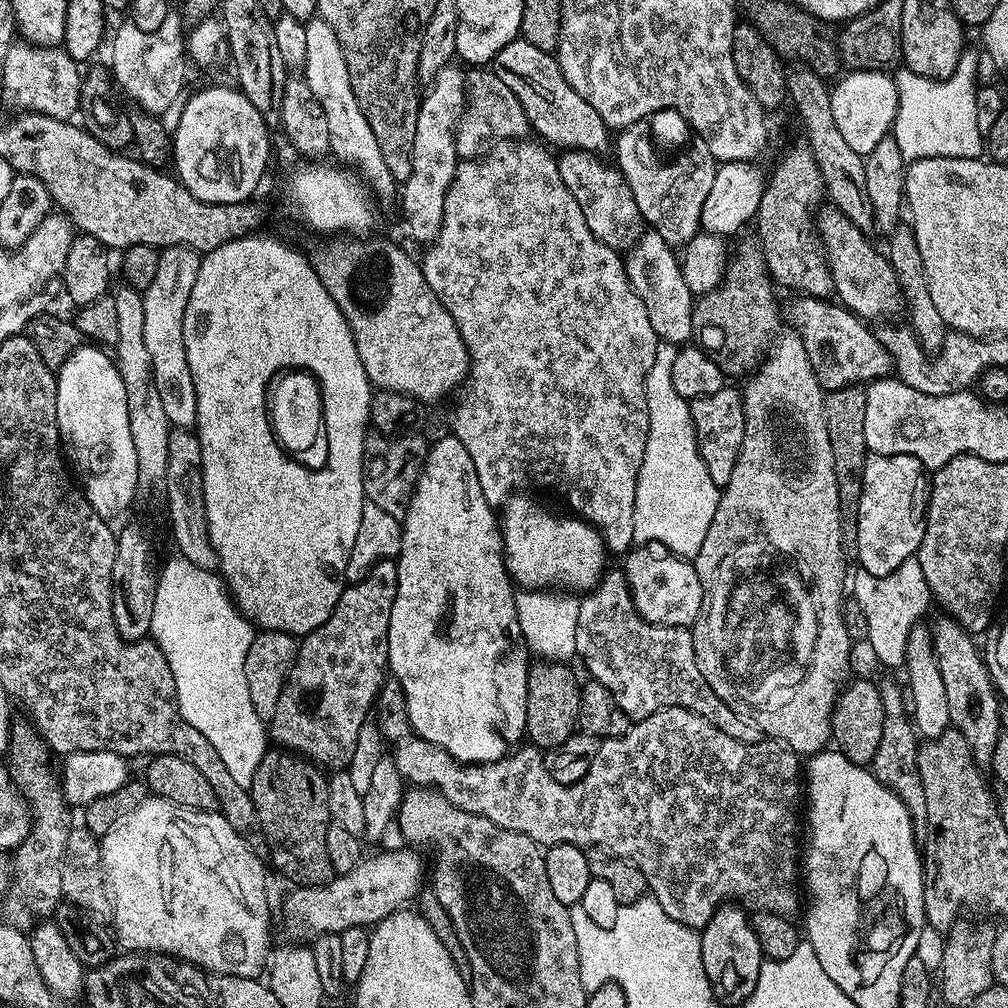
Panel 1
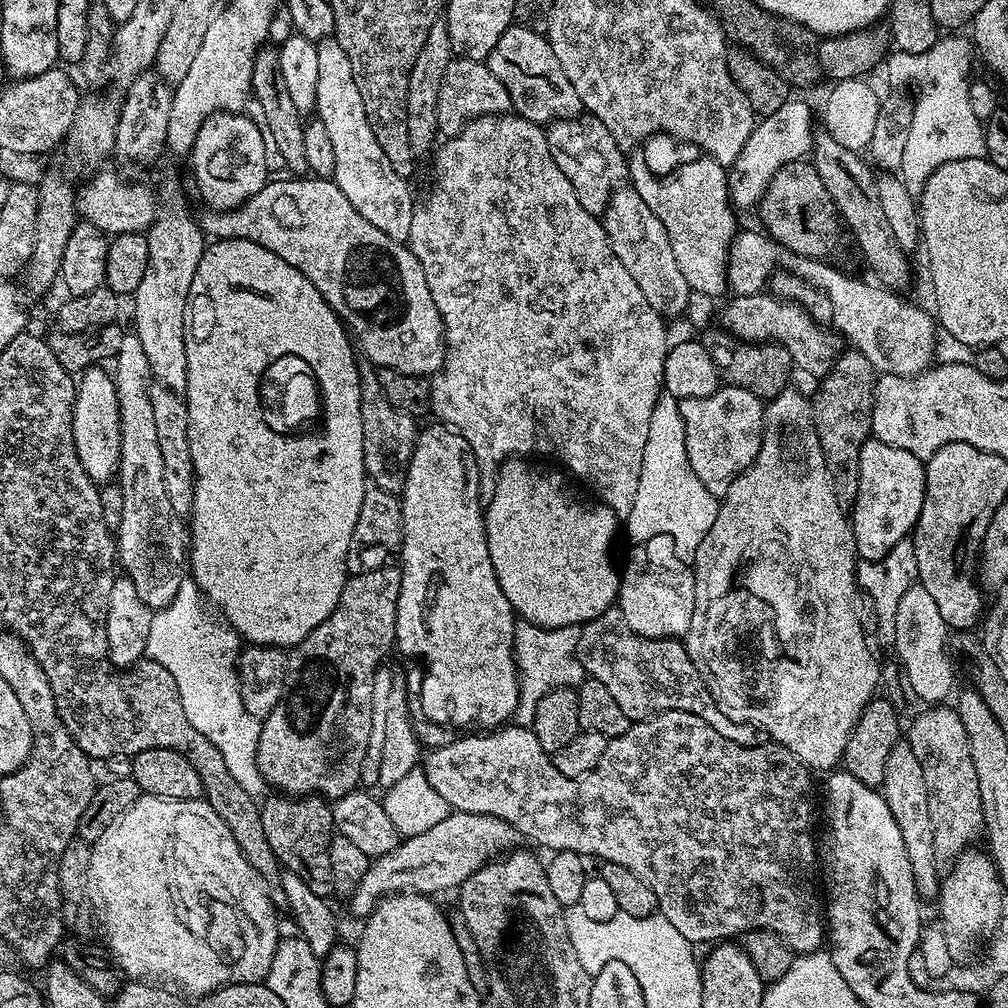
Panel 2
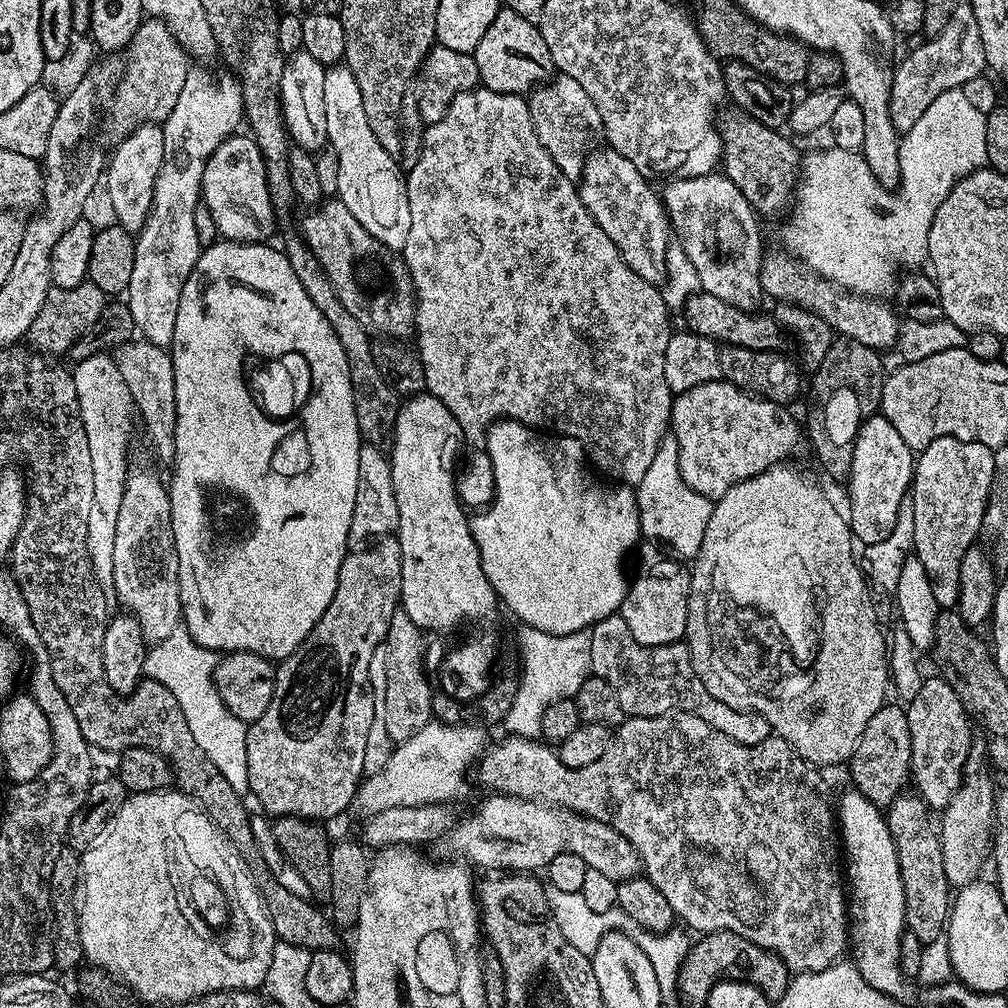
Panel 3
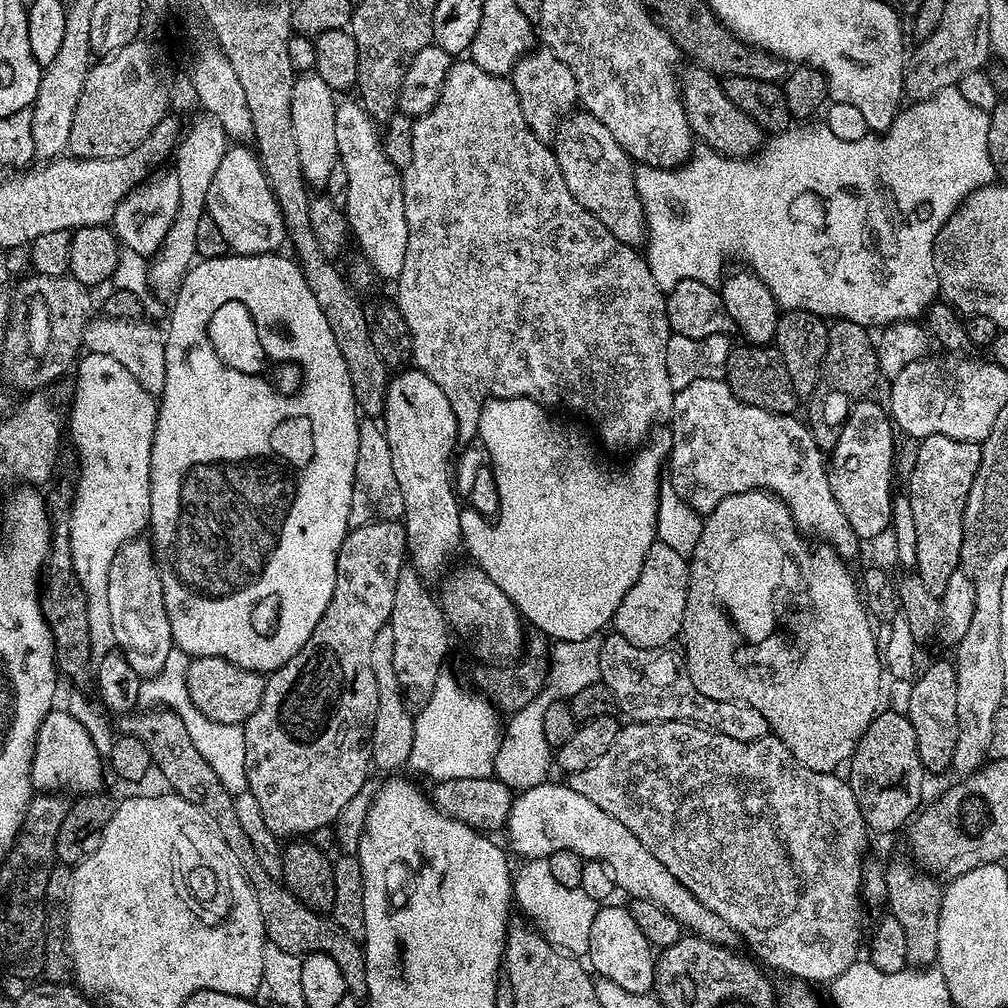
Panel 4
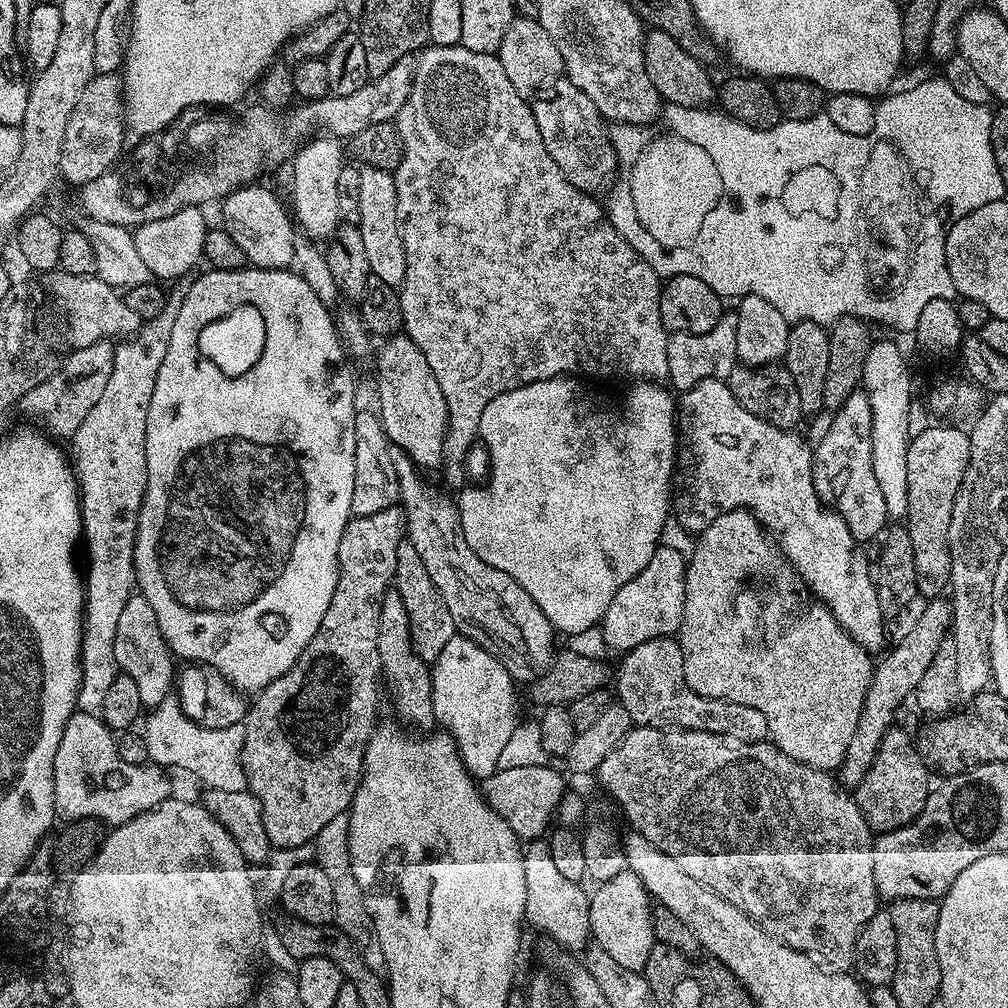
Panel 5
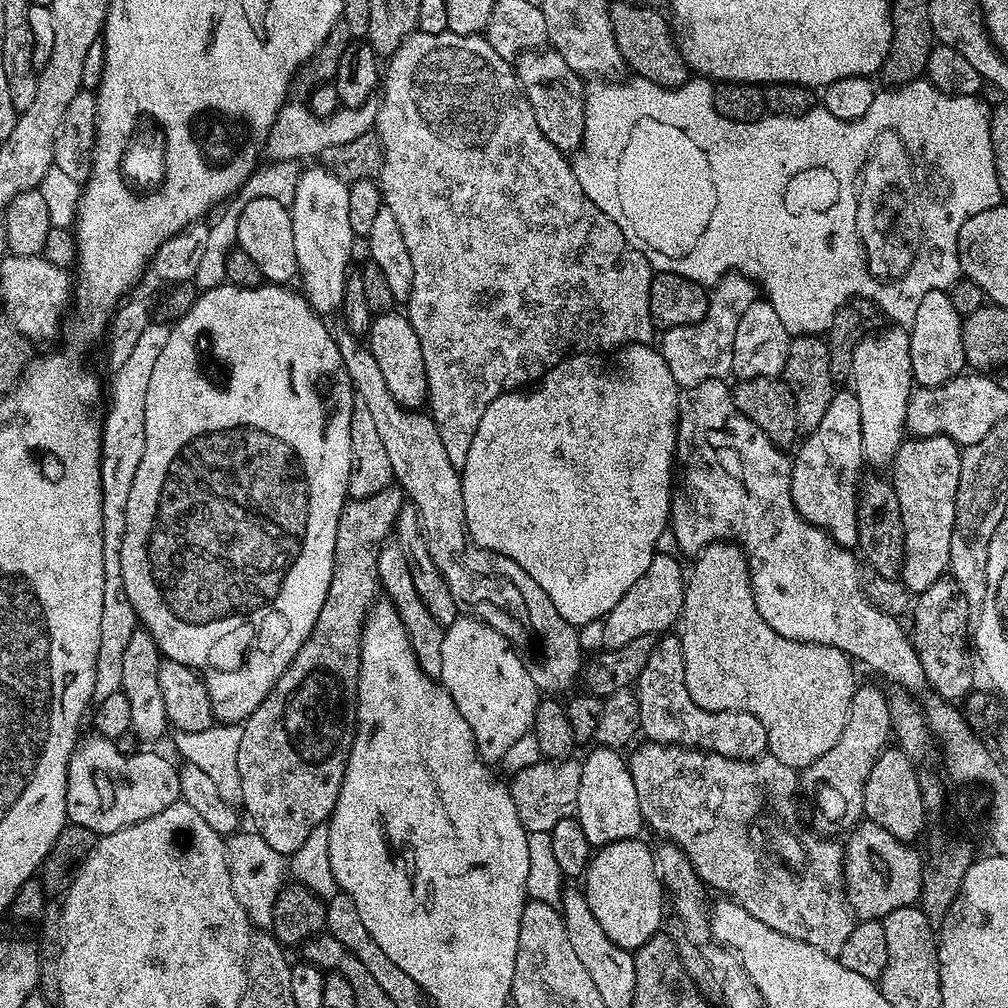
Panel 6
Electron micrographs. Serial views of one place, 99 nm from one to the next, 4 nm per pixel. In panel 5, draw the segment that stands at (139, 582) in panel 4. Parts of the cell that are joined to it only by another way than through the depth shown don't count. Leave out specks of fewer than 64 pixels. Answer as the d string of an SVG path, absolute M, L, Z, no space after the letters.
M134 594L122 606L122 614L118 618L118 630L114 634L114 658L117 669L123 675L134 678L138 686L138 695L142 698L144 708L151 710L162 701L169 699L174 688L174 657L168 643L162 638L162 630L158 630L158 622L154 618L154 610L150 602L139 594Z

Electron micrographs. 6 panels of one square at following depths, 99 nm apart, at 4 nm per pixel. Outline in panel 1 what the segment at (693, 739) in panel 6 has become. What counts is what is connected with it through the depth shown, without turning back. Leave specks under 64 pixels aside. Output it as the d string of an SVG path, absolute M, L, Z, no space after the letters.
M605 571L600 583L580 600L576 656L588 667L587 675L614 694L614 702L626 710L629 721L644 720L663 708L689 708L730 738L747 744L756 744L762 738L758 725L726 706L710 690L696 661L689 629L658 626L641 618L623 571Z

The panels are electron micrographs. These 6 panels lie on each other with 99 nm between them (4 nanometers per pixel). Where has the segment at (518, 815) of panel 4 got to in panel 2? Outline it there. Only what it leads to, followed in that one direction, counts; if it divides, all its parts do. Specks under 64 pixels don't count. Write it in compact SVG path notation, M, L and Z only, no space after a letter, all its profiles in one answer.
M449 811L438 826L422 830L422 834L401 839L389 853L373 859L362 882L350 894L352 912L359 918L366 918L373 912L379 901L397 892L418 892L437 894L447 888L459 889L470 874L474 874L489 860L517 847L518 833L514 826L486 814Z

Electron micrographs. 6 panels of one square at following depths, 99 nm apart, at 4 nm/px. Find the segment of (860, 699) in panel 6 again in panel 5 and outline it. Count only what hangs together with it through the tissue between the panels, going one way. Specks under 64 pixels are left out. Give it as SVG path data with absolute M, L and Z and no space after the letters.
M932 598L920 612L920 617L912 624L912 629L896 644L893 652L885 651L875 661L870 686L866 690L866 696L862 702L862 712L858 714L858 724L854 730L854 736L850 738L850 744L846 746L846 754L838 769L838 780L843 787L854 790L862 782L866 770L874 760L874 754L878 752L878 746L882 738L893 727L892 712L900 708L904 699L911 697L916 691L918 682L922 682L922 674L938 658L936 652L940 643L945 643L950 632L952 622L952 605L947 599Z

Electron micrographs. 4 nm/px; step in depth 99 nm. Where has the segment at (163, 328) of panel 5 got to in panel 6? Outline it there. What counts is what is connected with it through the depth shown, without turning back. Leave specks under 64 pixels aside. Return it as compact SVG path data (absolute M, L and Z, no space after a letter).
M151 322L146 330L139 335L130 358L120 369L111 373L112 389L106 392L106 411L104 425L100 435L100 481L102 482L102 570L104 585L102 586L102 632L100 645L96 655L96 673L94 674L93 701L106 698L106 694L120 691L122 682L122 650L126 642L130 642L130 634L136 631L138 621L134 606L130 606L130 598L126 598L126 586L122 586L122 534L126 530L126 502L130 499L130 485L134 483L134 474L138 471L138 462L142 462L142 450L146 450L146 386L150 386L150 374L158 363L158 354L162 354L166 342L170 338L168 324Z

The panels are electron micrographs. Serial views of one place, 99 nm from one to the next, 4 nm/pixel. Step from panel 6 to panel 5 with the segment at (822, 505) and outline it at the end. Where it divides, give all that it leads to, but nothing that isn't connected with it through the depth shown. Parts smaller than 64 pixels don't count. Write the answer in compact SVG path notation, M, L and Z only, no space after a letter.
M857 390L835 409L832 425L824 432L824 437L814 444L812 454L812 481L814 490L820 495L821 504L831 511L840 513L846 522L850 534L857 542L864 540L875 541L885 531L884 524L889 521L886 504L883 502L882 493L878 490L878 483L874 478L873 463L871 462L871 412L870 400L863 390Z

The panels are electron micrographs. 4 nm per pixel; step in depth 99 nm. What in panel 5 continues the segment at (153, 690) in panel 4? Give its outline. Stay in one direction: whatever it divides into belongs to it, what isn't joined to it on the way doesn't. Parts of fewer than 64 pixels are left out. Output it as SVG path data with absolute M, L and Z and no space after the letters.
M169 698L151 709L143 721L142 733L148 751L147 759L152 762L165 762L164 760L180 760L180 764L192 776L197 776L204 783L205 789L226 790L227 792L242 792L247 789L248 779L244 773L244 767L240 759L242 758L242 746L244 745L244 726L235 724L225 728L207 728L190 718L180 708L180 701L176 698Z

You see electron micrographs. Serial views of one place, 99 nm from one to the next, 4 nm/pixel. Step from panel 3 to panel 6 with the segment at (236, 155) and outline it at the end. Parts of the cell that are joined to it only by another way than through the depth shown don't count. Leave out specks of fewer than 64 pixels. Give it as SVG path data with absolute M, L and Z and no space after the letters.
M254 198L253 200L243 201L242 207L244 209L238 212L236 216L236 242L239 247L243 248L247 254L250 254L250 259L261 270L263 279L268 282L275 282L281 286L291 285L291 280L295 281L298 276L298 258L296 257L296 251L294 250L294 226L292 225L292 216L290 213L289 205L282 202L274 202L274 198Z

